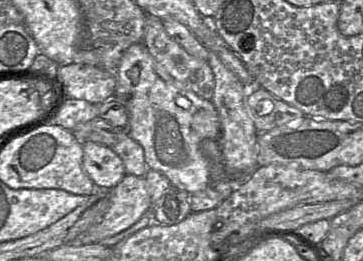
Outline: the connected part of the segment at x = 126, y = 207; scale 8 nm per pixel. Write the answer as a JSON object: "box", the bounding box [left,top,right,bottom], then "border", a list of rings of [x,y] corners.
{"box":[66,174,151,245],"border":[[[126,174],[110,189],[110,207],[103,220],[66,245],[99,243],[105,238],[127,230],[150,209],[151,200],[144,177]]]}

